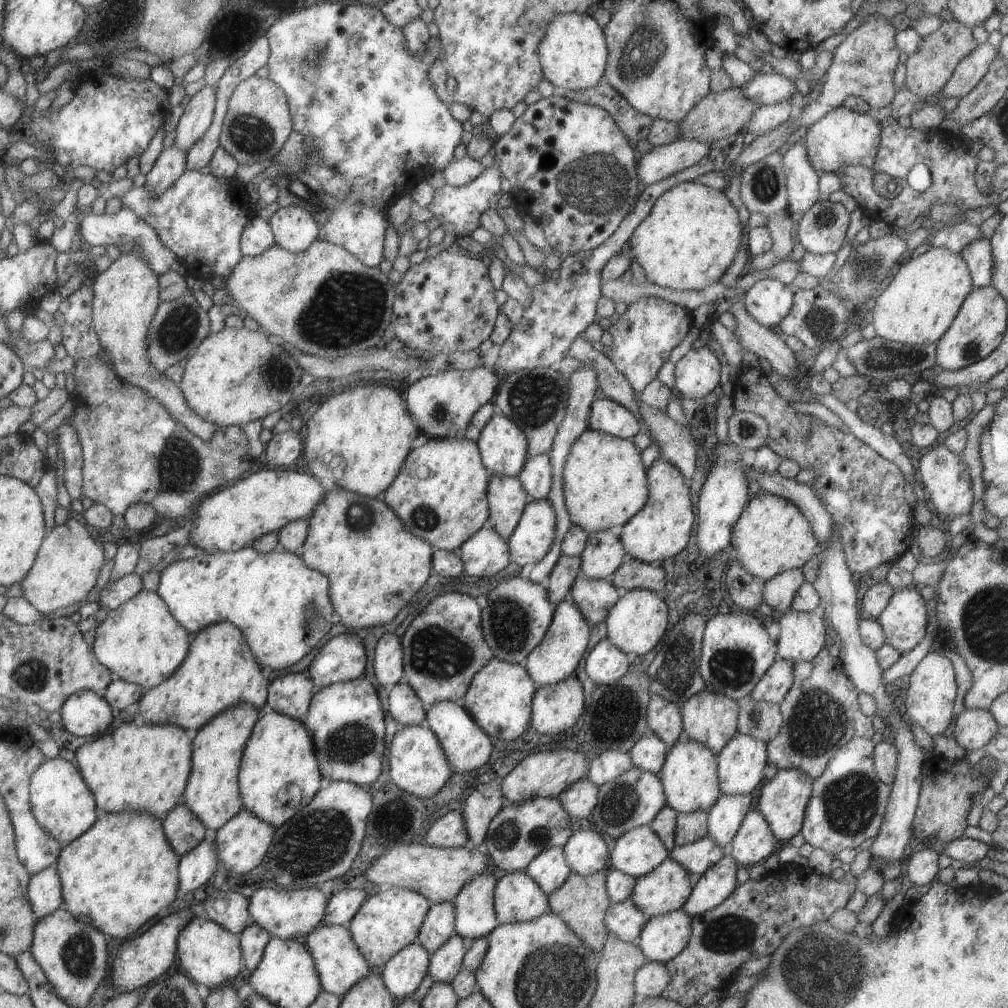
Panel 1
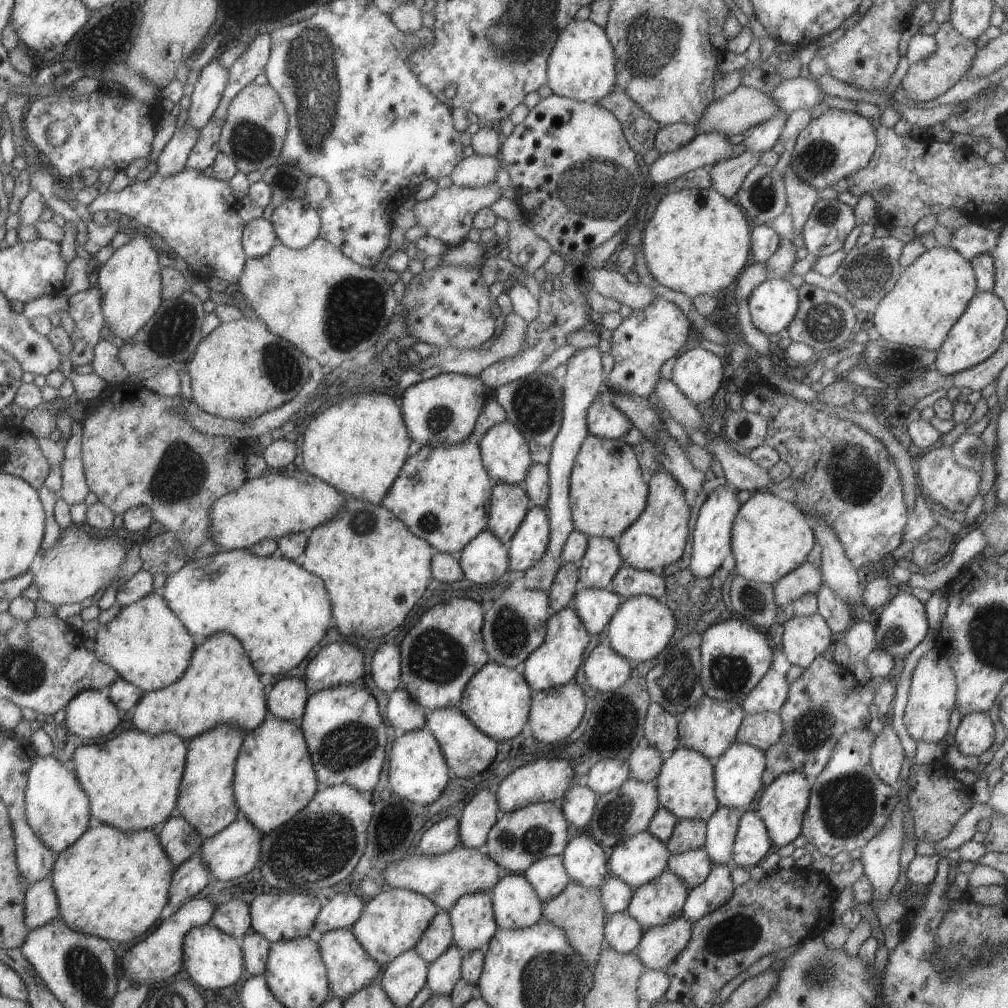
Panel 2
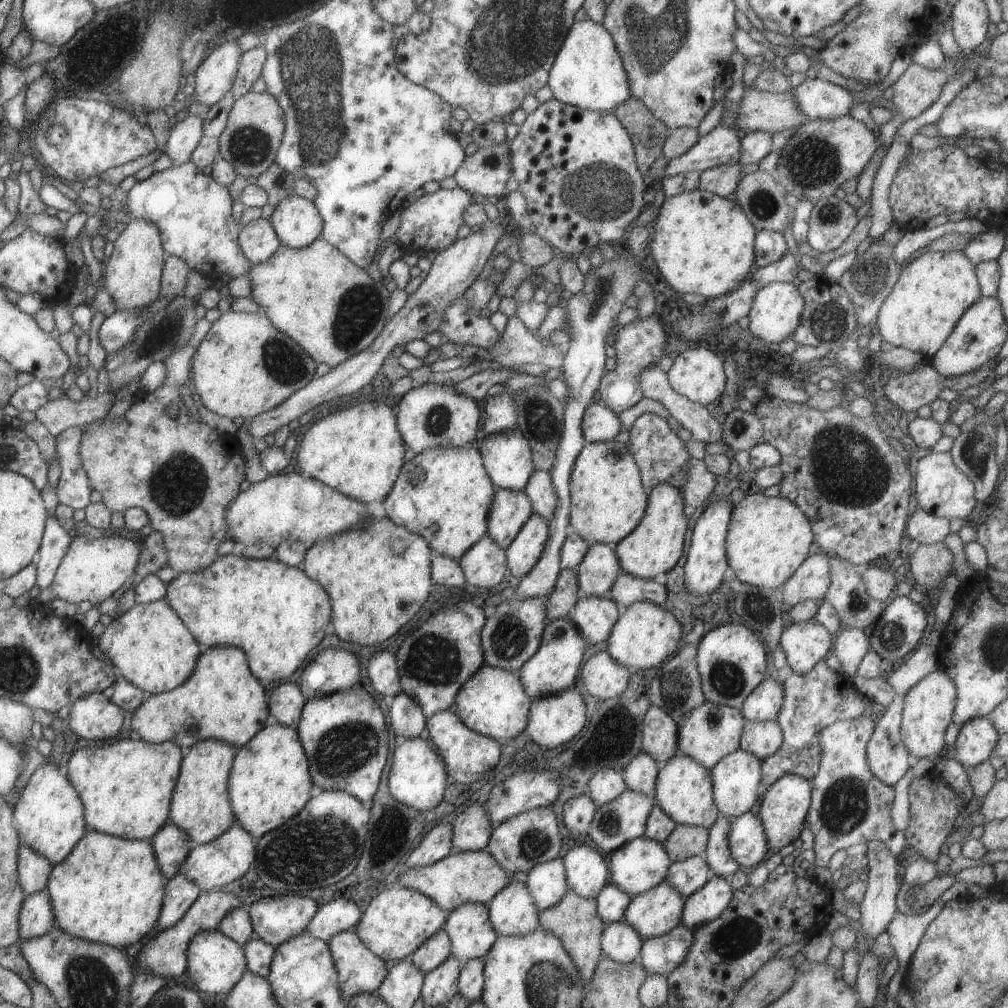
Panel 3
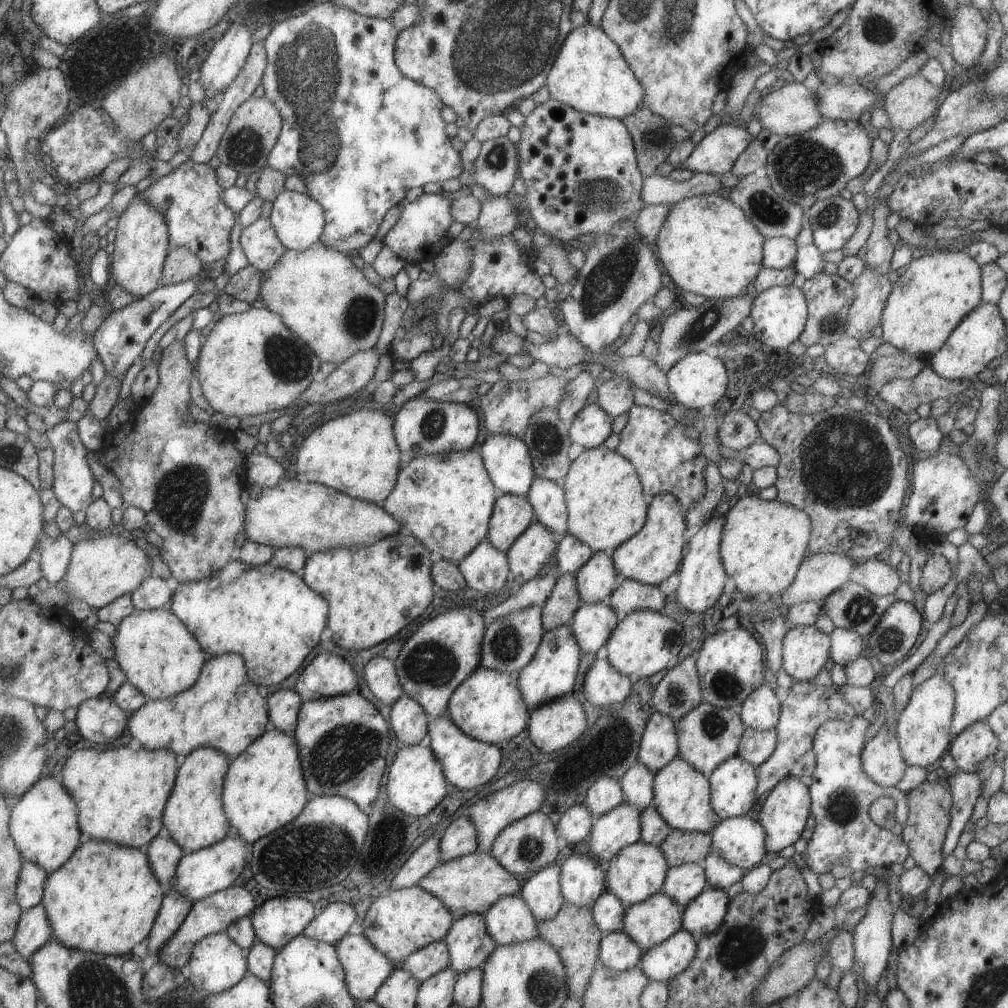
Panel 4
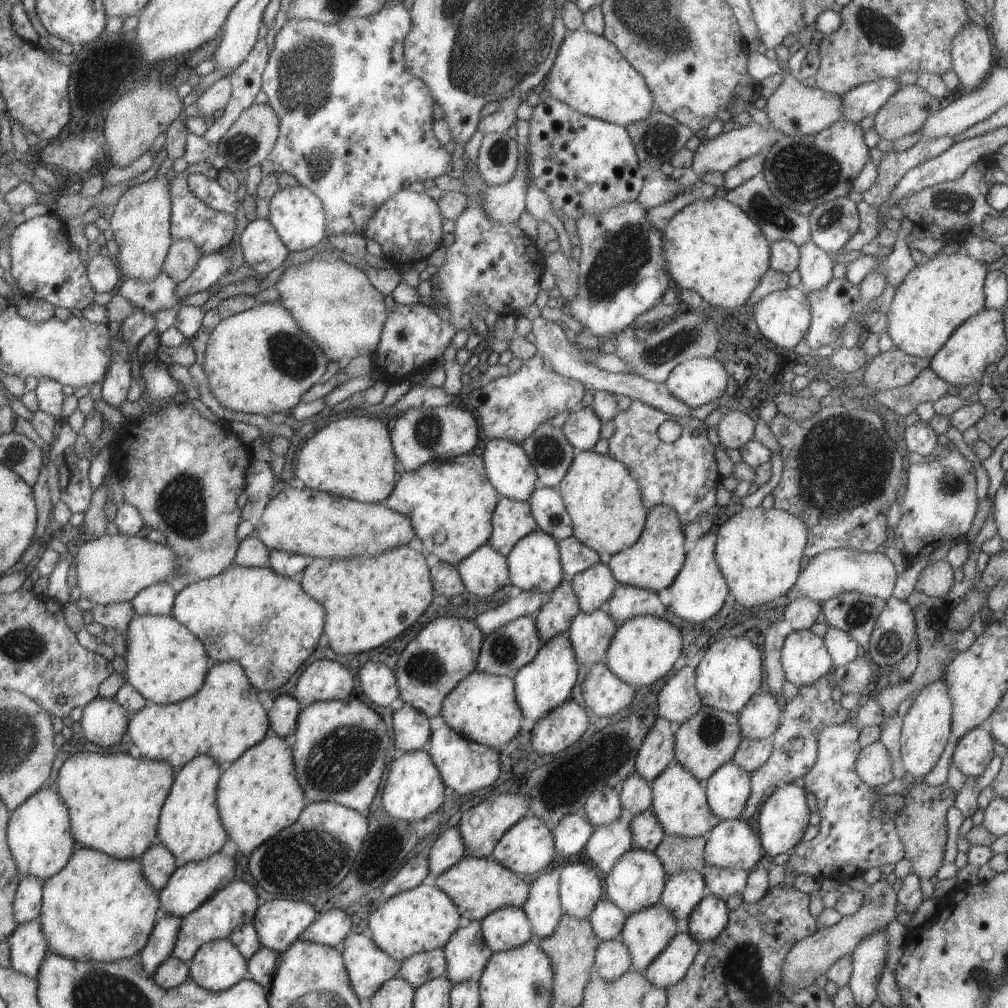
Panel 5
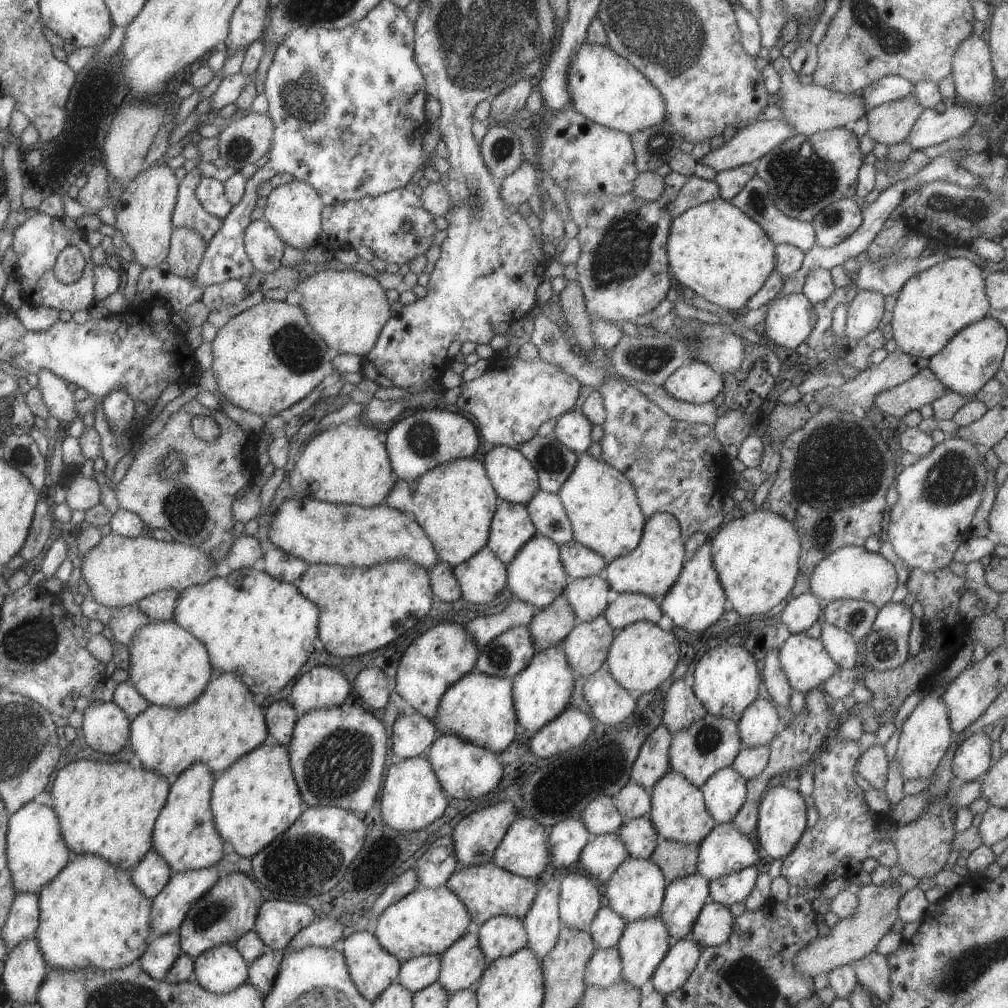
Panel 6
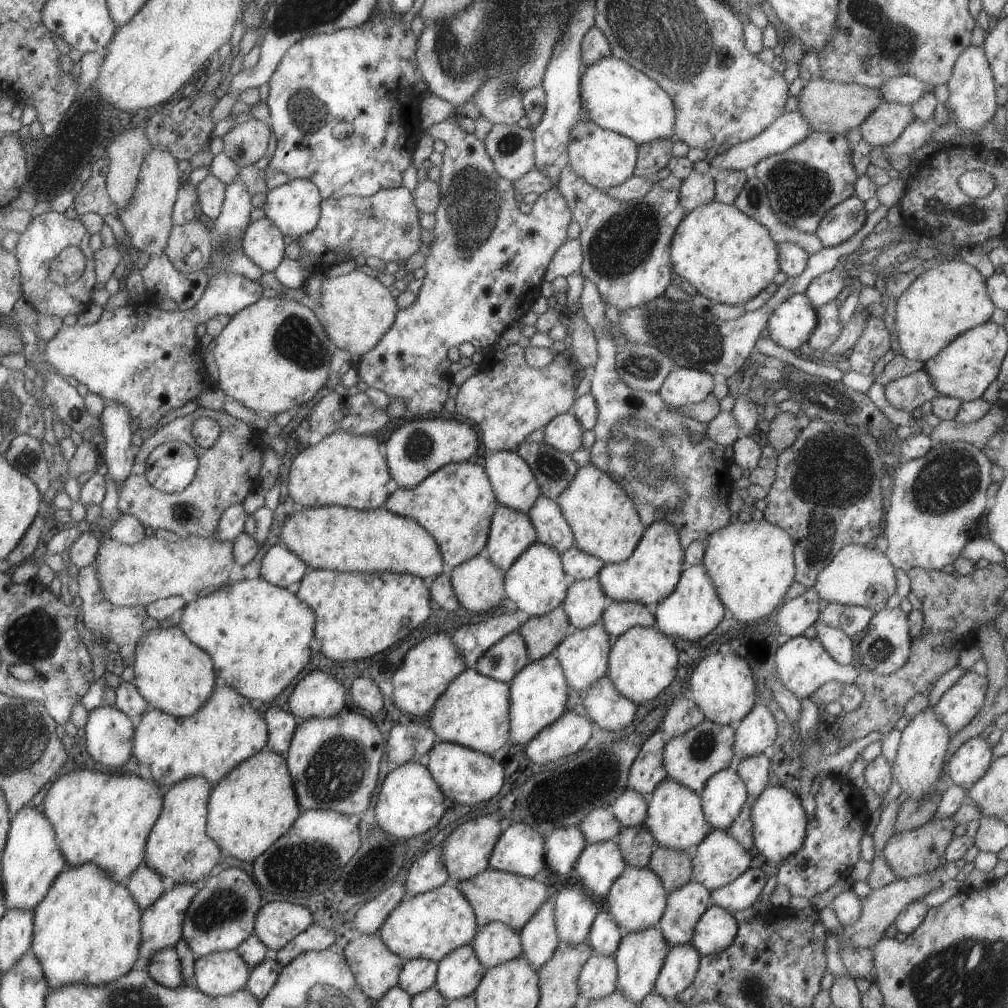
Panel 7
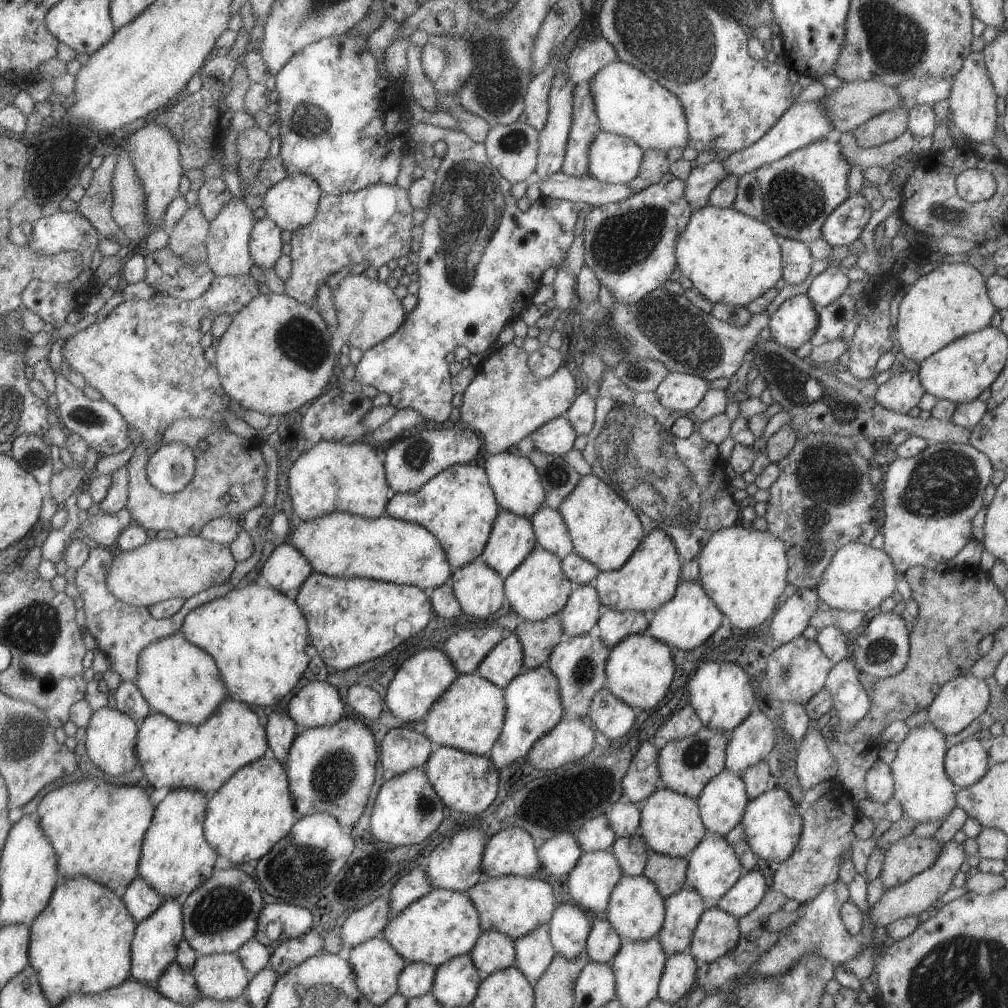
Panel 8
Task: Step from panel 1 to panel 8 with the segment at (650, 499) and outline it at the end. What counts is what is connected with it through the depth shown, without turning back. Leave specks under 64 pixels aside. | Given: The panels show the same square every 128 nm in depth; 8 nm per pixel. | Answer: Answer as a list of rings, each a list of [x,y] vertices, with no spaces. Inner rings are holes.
[[[653,529],[644,535],[639,546],[635,548],[635,552],[631,554],[621,568],[611,571],[599,571],[599,574],[593,580],[589,580],[588,584],[597,591],[600,604],[611,608],[611,610],[619,610],[619,612],[623,612],[623,610],[647,612],[647,610],[655,610],[655,608],[659,608],[659,606],[663,606],[665,602],[671,600],[681,579],[681,570],[679,568],[681,563],[682,560],[677,554],[671,538],[663,530]]]

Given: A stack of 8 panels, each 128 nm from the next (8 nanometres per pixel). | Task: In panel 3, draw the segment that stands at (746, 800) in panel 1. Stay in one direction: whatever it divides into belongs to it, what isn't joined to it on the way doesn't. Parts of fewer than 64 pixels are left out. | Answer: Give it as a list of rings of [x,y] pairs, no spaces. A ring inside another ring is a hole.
[[[718,816],[711,828],[708,828],[708,838],[703,857],[713,875],[729,878],[733,872],[741,868],[731,858],[727,842],[729,832],[729,818]]]

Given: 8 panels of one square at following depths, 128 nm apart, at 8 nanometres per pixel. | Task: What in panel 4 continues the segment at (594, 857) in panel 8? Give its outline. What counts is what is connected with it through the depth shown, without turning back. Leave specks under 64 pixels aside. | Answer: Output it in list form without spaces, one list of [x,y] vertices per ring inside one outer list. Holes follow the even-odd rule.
[[[625,802],[591,820],[589,853],[597,862],[610,862],[619,850],[640,840],[640,812]]]

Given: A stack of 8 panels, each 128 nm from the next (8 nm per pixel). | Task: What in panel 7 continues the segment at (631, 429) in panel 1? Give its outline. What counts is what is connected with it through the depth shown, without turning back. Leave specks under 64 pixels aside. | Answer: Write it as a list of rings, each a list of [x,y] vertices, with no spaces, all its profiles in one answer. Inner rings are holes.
[[[570,412],[561,413],[549,420],[543,428],[542,441],[565,454],[571,454],[581,448],[583,434],[581,424]]]

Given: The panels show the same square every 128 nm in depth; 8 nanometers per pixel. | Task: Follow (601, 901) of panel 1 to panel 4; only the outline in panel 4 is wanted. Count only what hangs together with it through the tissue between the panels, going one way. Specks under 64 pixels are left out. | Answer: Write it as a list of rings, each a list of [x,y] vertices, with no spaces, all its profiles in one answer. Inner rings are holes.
[[[564,902],[553,920],[537,923],[536,926],[538,938],[547,942],[547,945],[550,945],[560,957],[564,969],[567,997],[577,1001],[582,1000],[593,965],[598,958],[598,943],[603,936],[595,927],[591,909],[576,908]]]

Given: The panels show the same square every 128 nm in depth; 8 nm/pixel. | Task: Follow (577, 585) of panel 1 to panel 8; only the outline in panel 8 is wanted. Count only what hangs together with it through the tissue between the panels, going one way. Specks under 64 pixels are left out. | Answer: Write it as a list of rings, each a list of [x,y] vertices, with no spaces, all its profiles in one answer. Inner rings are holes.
[[[596,632],[568,637],[564,642],[555,645],[547,664],[551,674],[557,678],[559,700],[565,712],[571,712],[579,719],[587,714],[593,694],[606,686],[605,663],[609,651]]]

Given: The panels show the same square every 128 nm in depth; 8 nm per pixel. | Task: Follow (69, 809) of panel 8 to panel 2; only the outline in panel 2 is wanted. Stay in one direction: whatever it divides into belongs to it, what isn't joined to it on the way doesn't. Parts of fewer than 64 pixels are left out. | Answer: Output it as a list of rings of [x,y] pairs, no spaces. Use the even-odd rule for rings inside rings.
[[[133,727],[125,729],[124,731],[113,736],[113,738],[108,738],[105,742],[101,744],[89,744],[85,746],[78,746],[75,748],[72,754],[73,769],[77,782],[81,786],[81,790],[87,794],[89,800],[89,814],[91,816],[93,823],[109,824],[113,828],[119,828],[123,832],[135,832],[135,830],[143,830],[143,828],[151,828],[156,830],[162,823],[167,820],[170,816],[174,815],[175,808],[177,804],[177,796],[179,796],[179,784],[181,784],[181,777],[183,774],[183,768],[185,768],[185,759],[187,754],[187,742],[179,736],[173,734],[173,732],[161,732],[161,734],[145,734],[141,730],[135,730]]]

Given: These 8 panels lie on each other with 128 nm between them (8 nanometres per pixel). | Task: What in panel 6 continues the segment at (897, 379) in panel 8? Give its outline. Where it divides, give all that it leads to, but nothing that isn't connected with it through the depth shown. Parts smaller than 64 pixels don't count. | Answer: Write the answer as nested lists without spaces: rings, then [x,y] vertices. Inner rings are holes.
[[[925,367],[911,379],[874,395],[873,402],[884,415],[900,419],[907,412],[919,410],[923,404],[945,396],[946,391],[935,374]]]

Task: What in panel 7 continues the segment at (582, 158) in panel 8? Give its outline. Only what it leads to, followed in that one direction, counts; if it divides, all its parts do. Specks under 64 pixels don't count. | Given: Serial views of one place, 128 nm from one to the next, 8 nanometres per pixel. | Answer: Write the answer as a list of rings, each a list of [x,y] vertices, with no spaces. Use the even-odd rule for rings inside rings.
[[[560,163],[556,188],[563,196],[572,220],[580,226],[580,274],[595,284],[603,304],[613,306],[618,312],[639,308],[649,300],[659,298],[670,285],[669,244],[675,226],[686,214],[679,204],[680,184],[679,178],[669,174],[665,179],[655,179],[651,190],[637,200],[615,200],[589,186],[581,176],[575,176],[569,164]]]

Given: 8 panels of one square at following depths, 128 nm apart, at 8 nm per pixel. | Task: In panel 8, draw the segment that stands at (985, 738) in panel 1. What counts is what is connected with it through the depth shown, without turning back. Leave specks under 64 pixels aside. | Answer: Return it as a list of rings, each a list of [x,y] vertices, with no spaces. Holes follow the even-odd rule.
[[[970,737],[951,746],[944,756],[945,774],[960,789],[975,784],[990,765],[989,754],[983,749],[980,740]]]

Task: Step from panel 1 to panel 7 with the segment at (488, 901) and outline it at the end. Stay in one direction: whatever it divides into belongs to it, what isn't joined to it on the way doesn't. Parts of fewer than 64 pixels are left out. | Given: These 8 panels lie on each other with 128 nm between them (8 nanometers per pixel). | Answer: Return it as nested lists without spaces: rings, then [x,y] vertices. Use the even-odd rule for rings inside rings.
[[[463,944],[439,960],[434,987],[448,1002],[472,995],[483,974],[471,944]]]

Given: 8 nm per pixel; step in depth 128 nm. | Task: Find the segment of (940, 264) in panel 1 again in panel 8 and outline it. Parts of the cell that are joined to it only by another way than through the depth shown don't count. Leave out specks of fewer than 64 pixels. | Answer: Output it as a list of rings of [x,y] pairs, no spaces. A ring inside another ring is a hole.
[[[941,264],[927,274],[921,275],[900,300],[894,335],[903,356],[920,363],[952,340],[989,326],[995,311],[996,308],[991,304],[987,294],[986,277],[979,274],[971,264]]]

